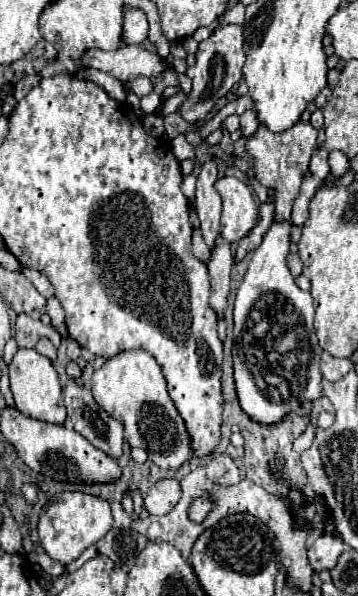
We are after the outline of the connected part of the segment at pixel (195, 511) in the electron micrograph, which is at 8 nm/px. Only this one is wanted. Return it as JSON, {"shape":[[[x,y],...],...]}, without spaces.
{"shape":[[[196,499],[194,503],[192,503],[192,507],[190,507],[190,519],[192,521],[204,521],[204,517],[208,515],[208,511],[214,507],[214,503],[212,501],[206,501],[206,499]]]}

